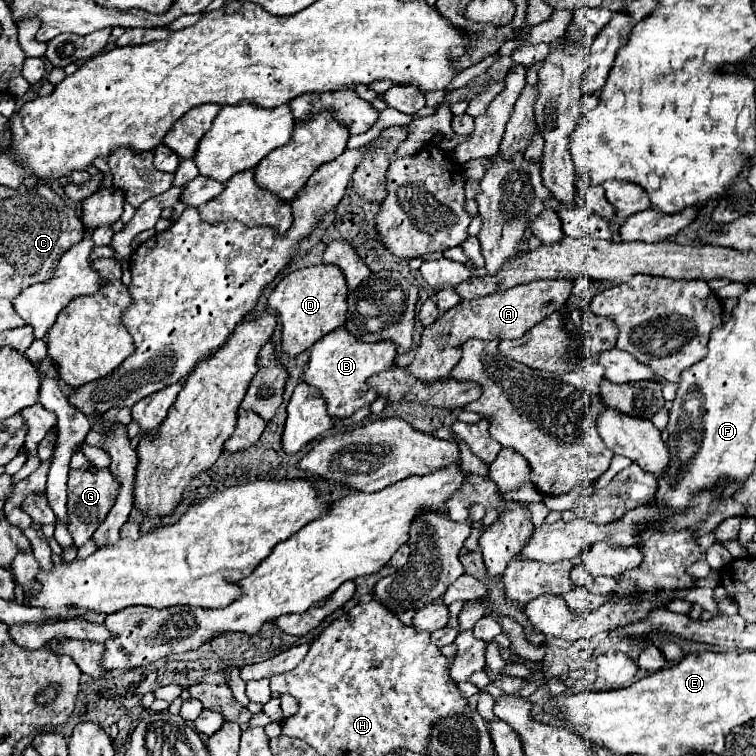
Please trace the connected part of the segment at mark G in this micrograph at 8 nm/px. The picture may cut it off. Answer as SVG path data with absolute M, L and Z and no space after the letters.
M110 469L70 471L70 477L68 477L68 505L66 505L68 519L70 519L68 531L70 531L70 535L72 535L72 539L78 547L82 547L94 535L94 531L102 525L110 507L114 505L116 493L118 493L118 481L110 473Z

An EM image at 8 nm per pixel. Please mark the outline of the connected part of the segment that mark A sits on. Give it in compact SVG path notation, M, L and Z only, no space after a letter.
M538 279L534 283L524 283L506 291L498 291L488 297L480 297L474 301L462 301L456 307L442 313L438 323L424 327L422 343L416 349L416 357L408 371L416 375L420 381L430 383L450 375L452 367L461 357L464 341L476 339L518 339L526 331L530 331L536 323L540 323L546 315L554 313L564 305L570 297L572 281L570 279Z

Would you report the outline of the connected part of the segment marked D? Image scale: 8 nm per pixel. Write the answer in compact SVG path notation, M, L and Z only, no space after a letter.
M312 265L298 271L288 273L276 289L268 297L268 307L280 317L282 321L282 349L286 355L296 357L308 347L312 347L318 339L342 327L346 323L346 279L342 271L334 265Z

